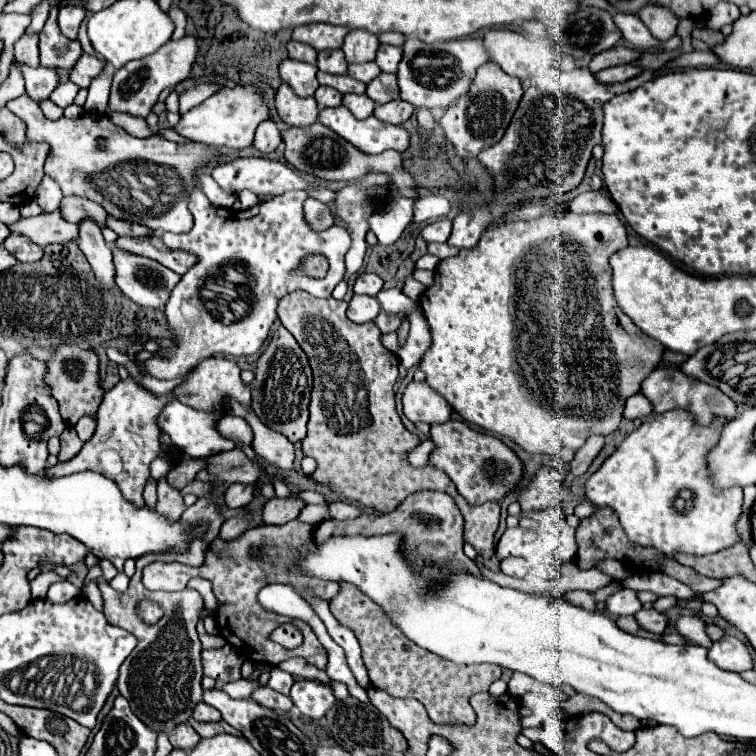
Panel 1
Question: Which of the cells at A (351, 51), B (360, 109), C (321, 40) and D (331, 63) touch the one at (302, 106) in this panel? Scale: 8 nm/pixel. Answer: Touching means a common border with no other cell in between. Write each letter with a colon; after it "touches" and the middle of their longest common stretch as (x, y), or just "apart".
A: apart
B: apart
C: apart
D: apart

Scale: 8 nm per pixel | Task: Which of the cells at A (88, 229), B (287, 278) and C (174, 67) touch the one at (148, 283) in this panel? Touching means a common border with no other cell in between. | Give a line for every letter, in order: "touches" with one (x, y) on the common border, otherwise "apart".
A: touches (113, 272)
B: touches (172, 290)
C: apart

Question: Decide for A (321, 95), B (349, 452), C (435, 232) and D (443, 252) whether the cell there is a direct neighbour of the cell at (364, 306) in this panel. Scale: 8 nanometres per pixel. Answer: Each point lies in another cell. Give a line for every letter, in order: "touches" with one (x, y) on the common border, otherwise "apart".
A: apart
B: touches (352, 320)
C: apart
D: apart

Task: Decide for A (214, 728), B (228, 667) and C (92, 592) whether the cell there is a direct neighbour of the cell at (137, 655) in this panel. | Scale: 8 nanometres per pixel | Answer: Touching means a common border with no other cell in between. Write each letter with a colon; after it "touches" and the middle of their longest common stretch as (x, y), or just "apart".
A: touches (202, 721)
B: touches (202, 662)
C: touches (101, 595)

